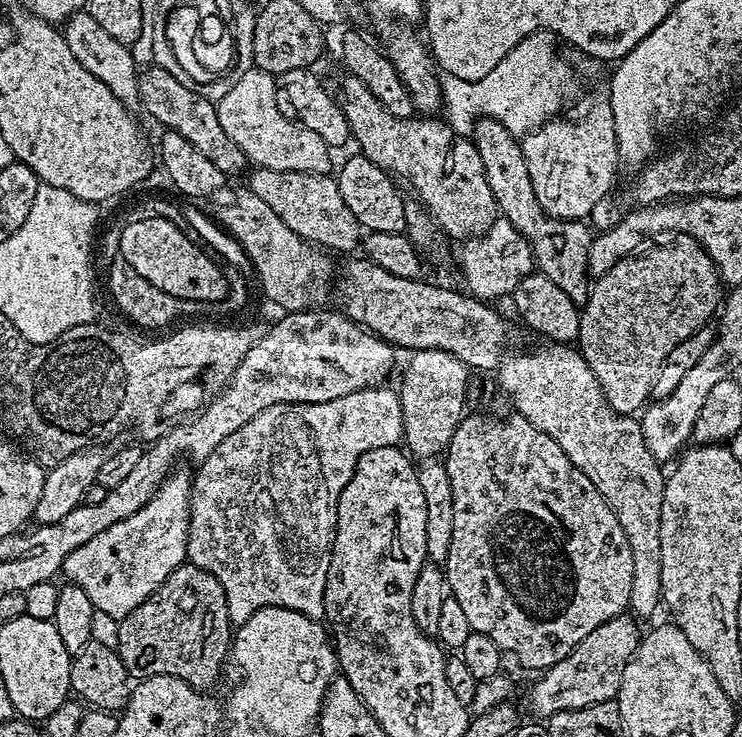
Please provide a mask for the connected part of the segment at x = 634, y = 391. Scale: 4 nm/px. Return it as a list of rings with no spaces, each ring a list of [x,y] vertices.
[[[656,232],[639,250],[614,262],[604,276],[595,277],[588,290],[588,300],[580,310],[578,351],[586,358],[598,386],[602,386],[606,402],[614,411],[630,416],[649,403],[654,378],[658,378],[658,370],[670,358],[670,350],[678,342],[686,342],[690,334],[705,327],[708,319],[717,315],[722,304],[720,288],[720,275],[704,247],[690,234],[681,232]]]

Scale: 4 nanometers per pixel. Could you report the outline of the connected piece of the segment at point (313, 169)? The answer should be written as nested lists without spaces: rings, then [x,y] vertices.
[[[255,66],[249,67],[242,78],[238,78],[238,82],[234,82],[230,90],[226,90],[223,98],[215,101],[215,106],[218,122],[222,122],[222,130],[226,130],[226,135],[235,142],[238,150],[242,150],[249,165],[266,170],[309,172],[319,176],[333,171],[333,153],[328,144],[322,142],[322,138],[318,138],[314,130],[286,114],[278,95],[277,77],[269,72]]]

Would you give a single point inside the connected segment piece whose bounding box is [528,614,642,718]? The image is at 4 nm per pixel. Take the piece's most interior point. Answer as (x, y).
(590, 674)

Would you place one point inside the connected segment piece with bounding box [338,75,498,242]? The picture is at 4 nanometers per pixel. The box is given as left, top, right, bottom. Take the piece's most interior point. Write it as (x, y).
(442, 167)

